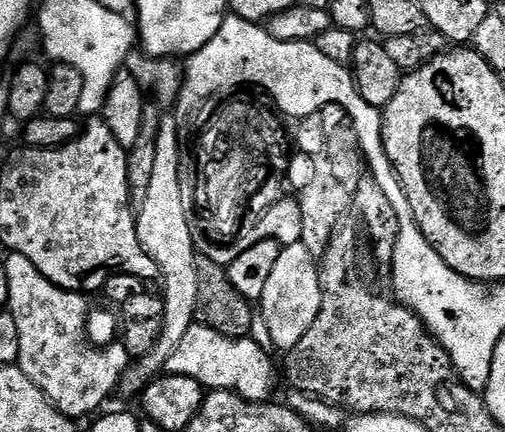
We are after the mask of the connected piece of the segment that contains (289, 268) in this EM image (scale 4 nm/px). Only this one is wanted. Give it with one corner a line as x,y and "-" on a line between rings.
301,241
284,247
259,300
259,318
265,321
270,340
281,352
288,352
307,332
307,328
311,328
315,316
319,316
320,307
321,271
318,259
307,252

